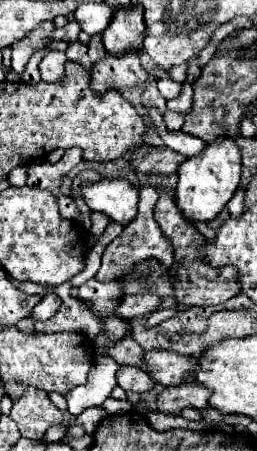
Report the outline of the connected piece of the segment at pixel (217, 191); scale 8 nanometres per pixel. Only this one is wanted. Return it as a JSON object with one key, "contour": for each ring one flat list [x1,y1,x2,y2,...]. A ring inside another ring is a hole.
{"contour":[[218,138,208,144,200,156,188,158,178,168,178,186,176,186,176,208,188,222,210,222,214,220,224,206,230,202,240,184,240,150,230,138]]}

